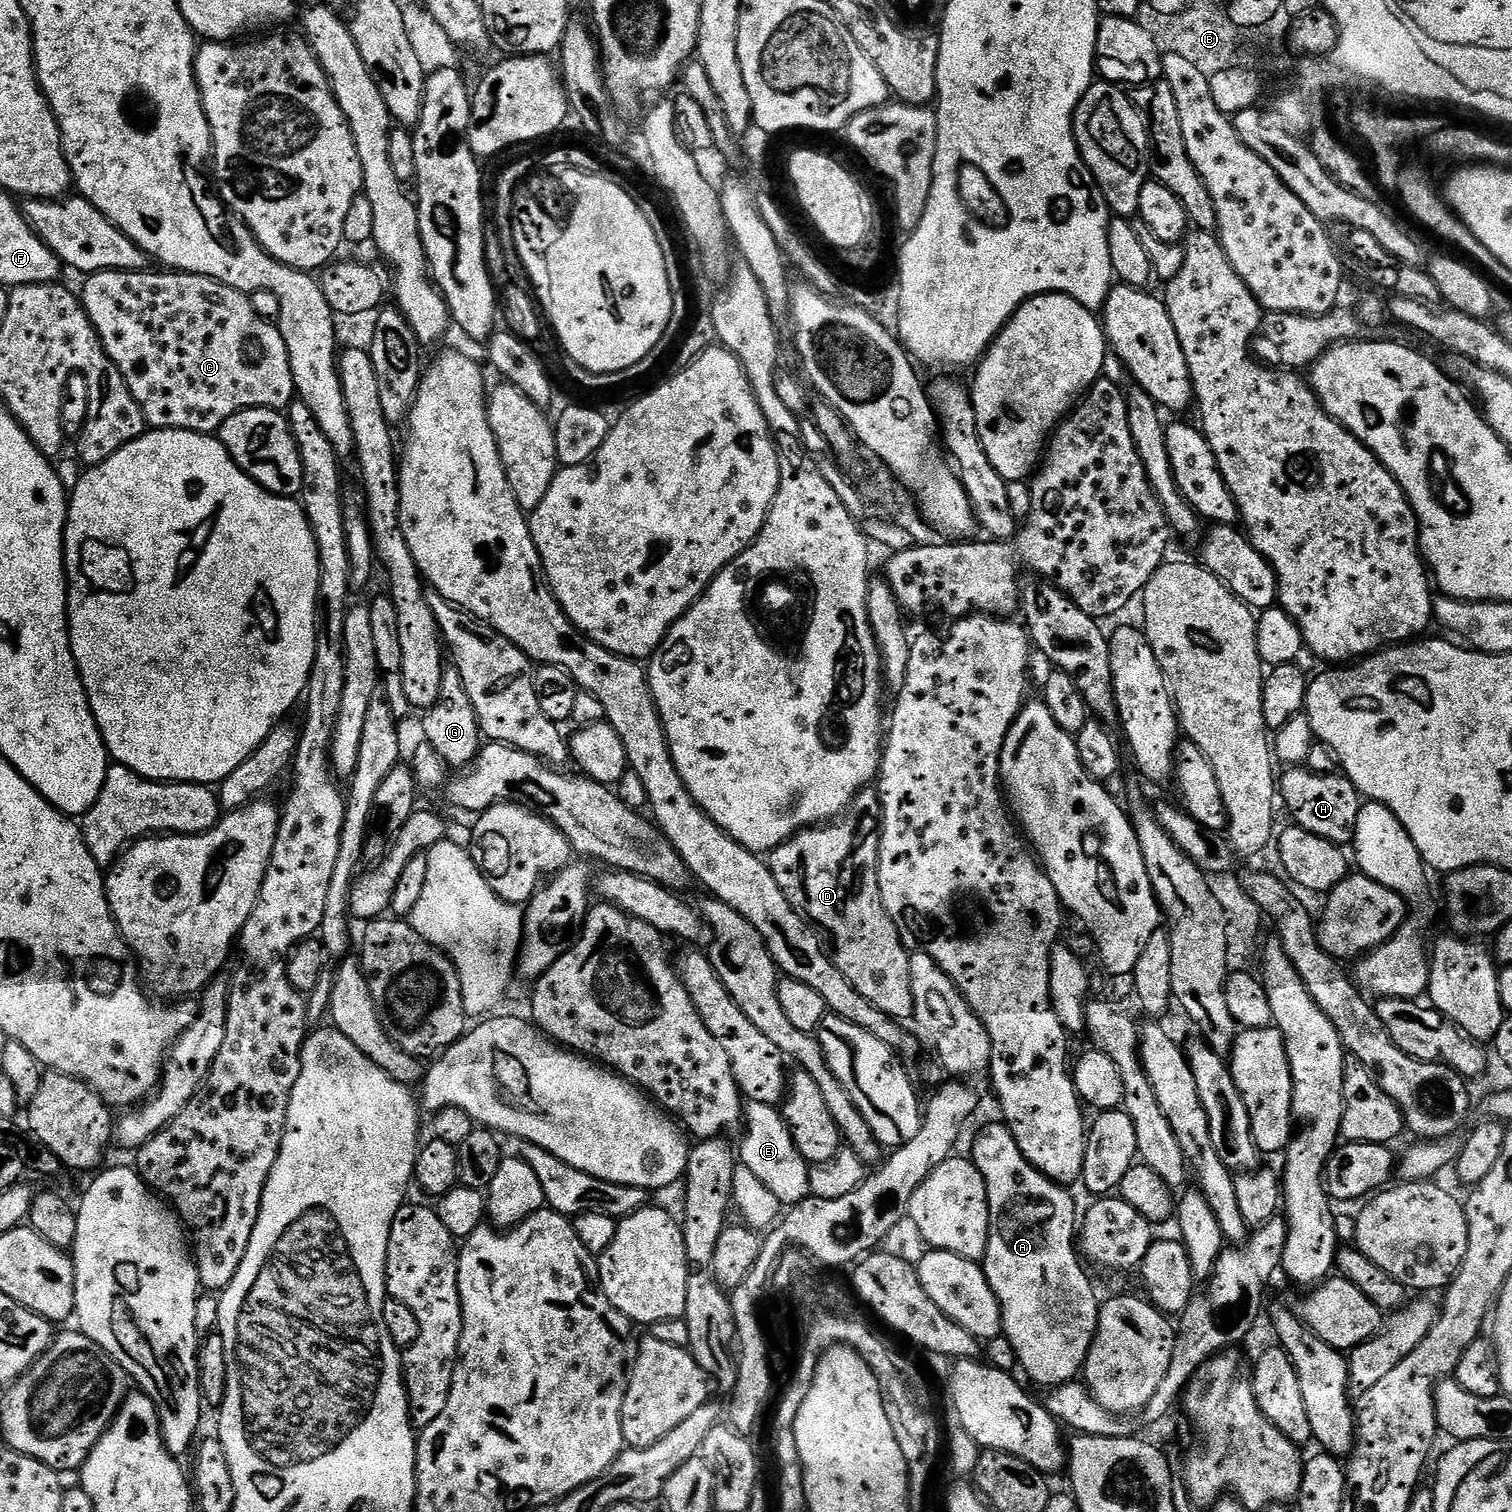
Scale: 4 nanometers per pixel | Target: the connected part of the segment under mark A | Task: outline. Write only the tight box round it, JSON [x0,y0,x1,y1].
[970,1123,1101,1386]

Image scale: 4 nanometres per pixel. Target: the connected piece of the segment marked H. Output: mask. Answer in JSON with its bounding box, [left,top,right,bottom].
[1278,766,1362,846]

